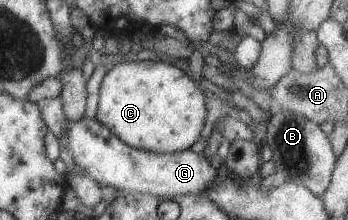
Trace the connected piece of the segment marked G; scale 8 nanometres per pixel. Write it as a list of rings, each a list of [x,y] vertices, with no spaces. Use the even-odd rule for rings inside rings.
[[[81,118],[71,123],[72,126],[69,128],[68,137],[63,139],[62,142],[70,149],[74,163],[83,167],[87,175],[91,176],[99,185],[111,186],[120,195],[128,192],[143,192],[144,194],[153,194],[154,196],[172,199],[187,194],[203,194],[219,173],[219,170],[216,170],[211,165],[210,159],[203,152],[196,153],[191,148],[182,152],[167,152],[166,154],[138,150],[124,144],[114,133],[111,133],[108,127],[105,127],[97,119]]]

